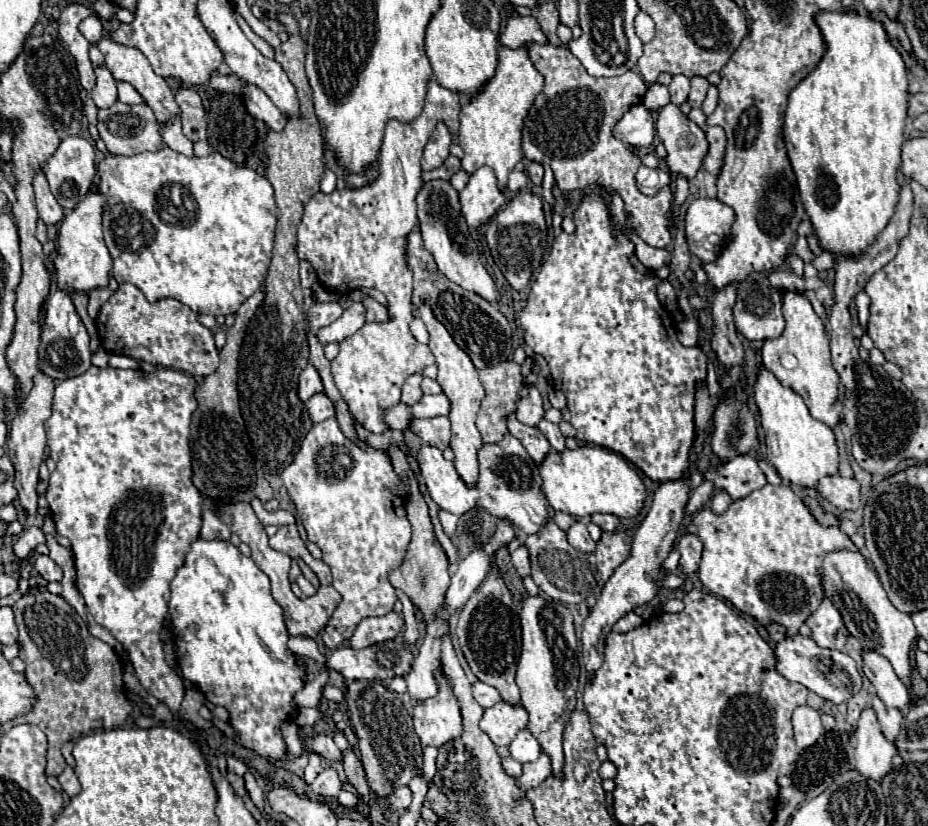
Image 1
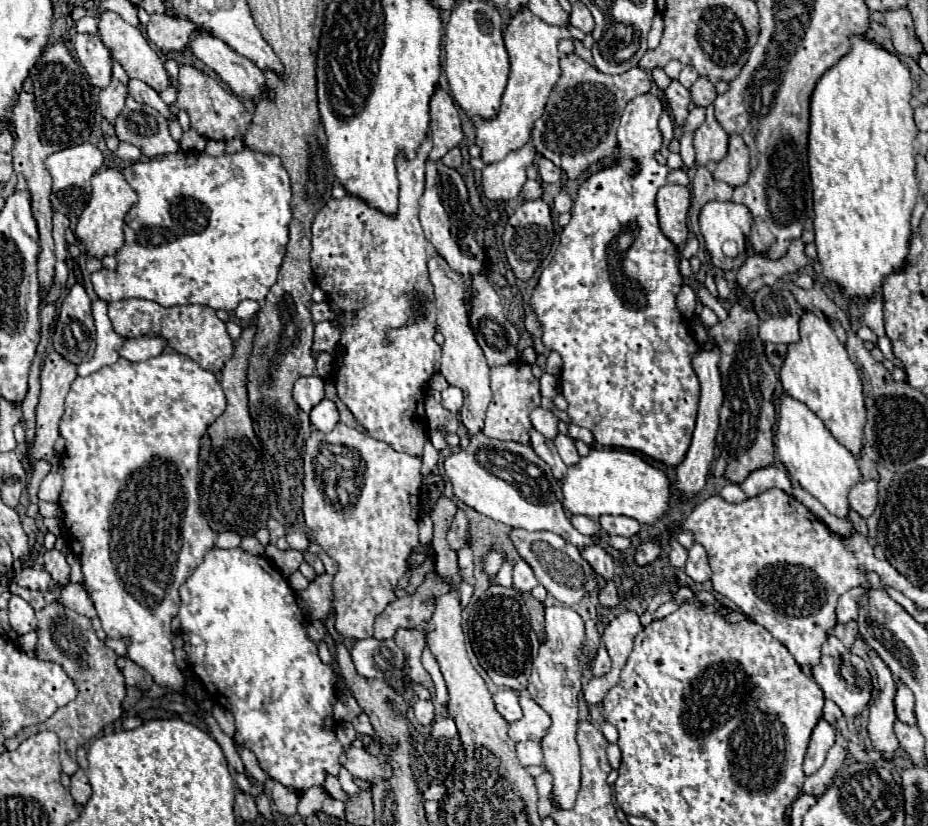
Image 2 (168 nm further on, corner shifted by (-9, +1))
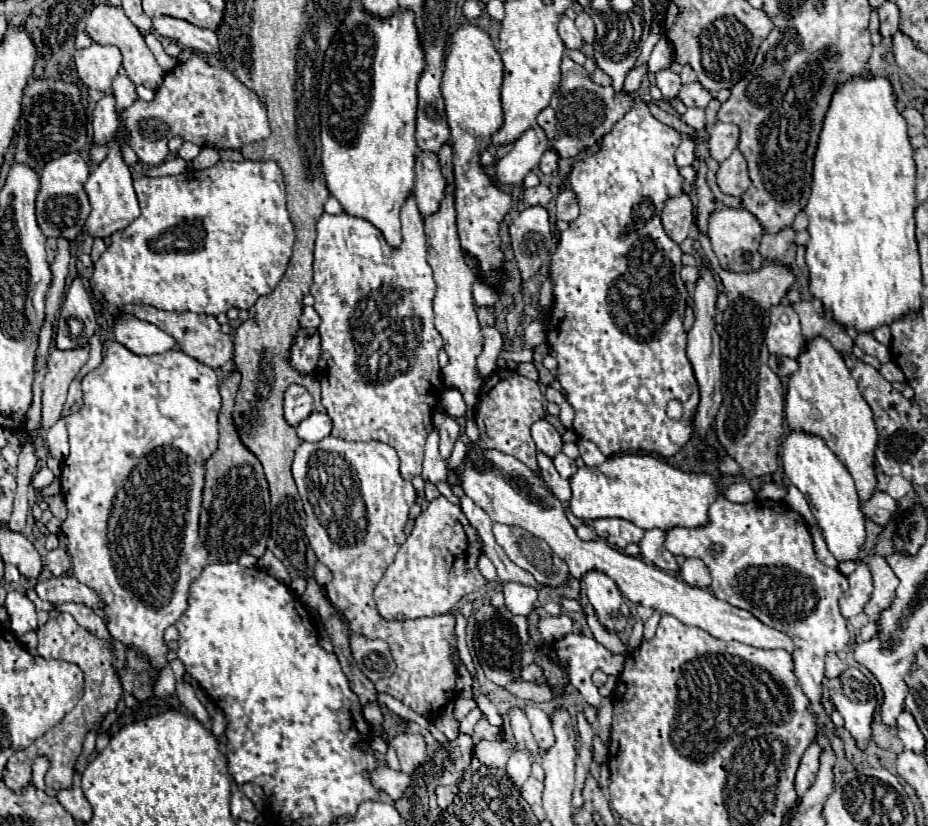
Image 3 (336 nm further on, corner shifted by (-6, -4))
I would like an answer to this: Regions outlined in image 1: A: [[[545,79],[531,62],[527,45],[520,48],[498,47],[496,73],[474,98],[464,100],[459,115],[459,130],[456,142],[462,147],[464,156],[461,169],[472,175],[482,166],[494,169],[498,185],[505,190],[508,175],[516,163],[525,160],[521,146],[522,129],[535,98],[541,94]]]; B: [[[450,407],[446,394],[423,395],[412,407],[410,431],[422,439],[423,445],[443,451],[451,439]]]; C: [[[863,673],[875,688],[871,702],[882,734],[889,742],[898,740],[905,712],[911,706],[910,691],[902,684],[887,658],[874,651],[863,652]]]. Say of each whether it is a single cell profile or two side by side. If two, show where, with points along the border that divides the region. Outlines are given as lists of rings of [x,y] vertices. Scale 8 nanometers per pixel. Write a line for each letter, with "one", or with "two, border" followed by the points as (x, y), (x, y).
A: one
B: two, border (448, 417), (446, 415), (438, 415), (426, 418), (413, 418)
C: two, border (877, 694), (888, 707), (896, 707), (904, 713)

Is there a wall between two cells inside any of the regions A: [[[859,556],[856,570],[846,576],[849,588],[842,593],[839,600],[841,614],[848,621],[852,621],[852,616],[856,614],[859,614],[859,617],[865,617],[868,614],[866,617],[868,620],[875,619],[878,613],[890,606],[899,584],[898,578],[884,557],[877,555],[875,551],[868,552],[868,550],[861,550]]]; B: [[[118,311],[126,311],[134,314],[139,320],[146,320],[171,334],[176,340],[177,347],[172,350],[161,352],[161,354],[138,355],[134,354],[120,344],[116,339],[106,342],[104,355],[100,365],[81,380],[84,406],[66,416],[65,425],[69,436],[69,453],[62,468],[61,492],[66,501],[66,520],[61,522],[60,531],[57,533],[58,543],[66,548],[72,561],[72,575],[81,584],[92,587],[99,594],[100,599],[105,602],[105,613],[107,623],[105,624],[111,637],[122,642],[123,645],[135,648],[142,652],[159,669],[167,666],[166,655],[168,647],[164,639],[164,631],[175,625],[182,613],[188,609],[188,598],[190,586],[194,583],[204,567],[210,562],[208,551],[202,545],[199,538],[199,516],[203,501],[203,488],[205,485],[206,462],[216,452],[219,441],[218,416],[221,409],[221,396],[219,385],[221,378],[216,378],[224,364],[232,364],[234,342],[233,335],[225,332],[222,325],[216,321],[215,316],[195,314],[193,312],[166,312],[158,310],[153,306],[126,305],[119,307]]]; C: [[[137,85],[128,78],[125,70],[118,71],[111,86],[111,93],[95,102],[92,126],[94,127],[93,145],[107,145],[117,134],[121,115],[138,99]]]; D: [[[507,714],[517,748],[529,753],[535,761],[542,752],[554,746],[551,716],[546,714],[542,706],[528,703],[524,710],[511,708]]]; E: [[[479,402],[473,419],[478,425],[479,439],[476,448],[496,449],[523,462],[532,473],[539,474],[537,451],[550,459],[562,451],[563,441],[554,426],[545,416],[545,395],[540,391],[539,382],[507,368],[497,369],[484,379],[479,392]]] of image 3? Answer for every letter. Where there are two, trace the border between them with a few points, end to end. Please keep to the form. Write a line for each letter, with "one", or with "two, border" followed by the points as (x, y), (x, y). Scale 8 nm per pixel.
A: two, border (860, 559), (866, 561), (872, 579), (872, 591), (862, 608), (862, 615)
B: two, border (178, 345), (186, 353), (210, 365), (218, 372)
C: two, border (111, 92), (115, 101), (116, 113), (121, 121)
D: two, border (524, 710), (525, 716), (529, 721), (531, 734), (542, 751)
E: two, border (543, 418), (538, 419), (530, 427), (530, 435), (537, 450)

